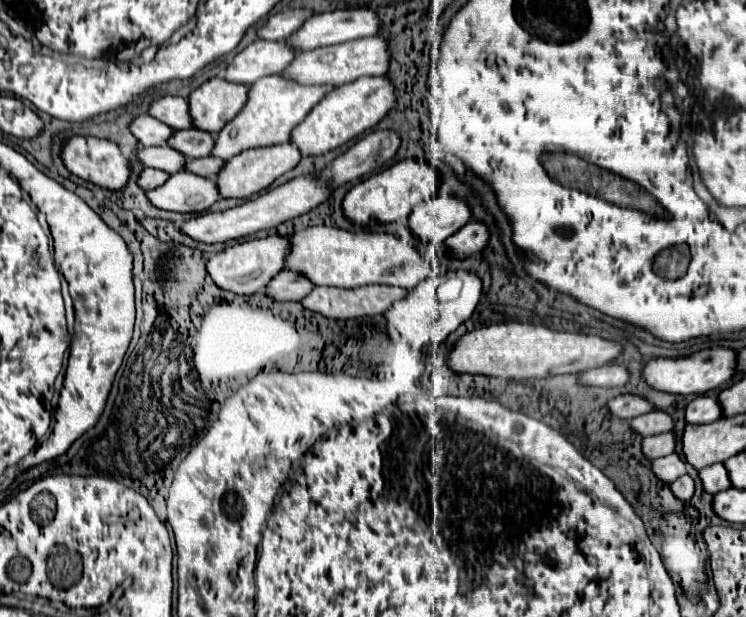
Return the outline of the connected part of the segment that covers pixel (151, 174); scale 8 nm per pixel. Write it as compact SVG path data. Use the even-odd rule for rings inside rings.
M144 169L138 177L138 187L142 189L154 189L158 185L162 185L164 181L168 179L168 173L166 171L160 171L160 169Z

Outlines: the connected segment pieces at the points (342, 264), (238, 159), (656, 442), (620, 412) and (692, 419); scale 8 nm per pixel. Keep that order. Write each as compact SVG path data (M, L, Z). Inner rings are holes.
M308 227L290 235L290 251L284 261L284 271L292 271L292 273L298 273L300 277L306 277L314 287L326 285L326 287L340 287L340 289L354 289L362 285L394 285L402 289L412 289L424 277L438 273L442 269L444 267L440 263L432 263L418 249L414 249L414 245L410 245L400 237L394 237L388 233L344 231L334 227Z
M282 143L274 147L264 147L264 149L248 149L242 151L242 155L232 157L222 165L222 169L216 175L216 187L222 199L248 199L266 187L270 187L280 175L288 173L294 169L300 161L300 151L292 143Z
M662 433L662 435L652 435L642 439L642 453L648 461L654 461L658 457L666 457L674 453L674 433Z
M620 395L620 397L614 397L608 401L608 411L610 415L618 417L618 419L634 419L642 413L648 413L648 411L654 411L654 407L642 399L642 397L636 397L636 395Z
M700 395L686 405L684 419L686 419L686 423L698 423L700 425L700 423L712 423L720 415L722 415L722 409L720 409L716 397Z

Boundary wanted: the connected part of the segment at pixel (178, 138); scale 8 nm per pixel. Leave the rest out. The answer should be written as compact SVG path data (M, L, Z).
M182 129L172 133L172 137L168 139L168 147L176 149L184 157L206 157L210 155L210 147L214 147L214 137L206 131Z

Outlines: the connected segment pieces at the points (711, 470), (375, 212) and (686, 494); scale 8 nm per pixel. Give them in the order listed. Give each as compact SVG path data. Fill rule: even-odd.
M716 463L716 465L710 465L702 471L698 471L698 477L702 481L704 491L710 493L710 495L716 495L716 493L726 491L730 487L730 477L728 477L722 463Z
M404 159L388 167L386 171L376 173L366 181L360 181L358 185L354 185L342 201L342 213L348 221L360 227L366 227L370 221L376 221L376 223L400 221L400 219L406 219L416 205L436 195L438 187L440 187L440 179L428 163L416 161L416 159Z
M682 475L674 483L670 483L670 489L672 489L674 497L678 497L680 501L690 501L690 497L694 493L694 481L690 479L690 475Z

